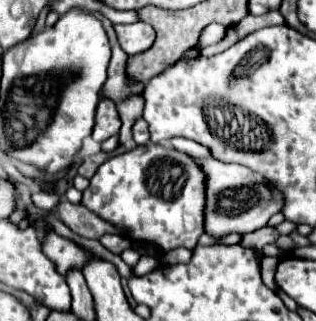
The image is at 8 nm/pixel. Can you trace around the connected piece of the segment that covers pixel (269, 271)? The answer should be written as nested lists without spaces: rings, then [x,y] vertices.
[[[264,256],[260,264],[262,264],[262,280],[264,280],[264,284],[266,284],[270,290],[278,290],[276,282],[274,282],[274,274],[276,274],[276,266],[278,266],[278,258]]]

